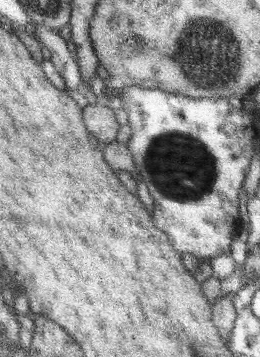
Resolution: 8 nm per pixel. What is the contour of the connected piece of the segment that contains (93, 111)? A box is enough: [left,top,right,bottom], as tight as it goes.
[83,104,121,144]

